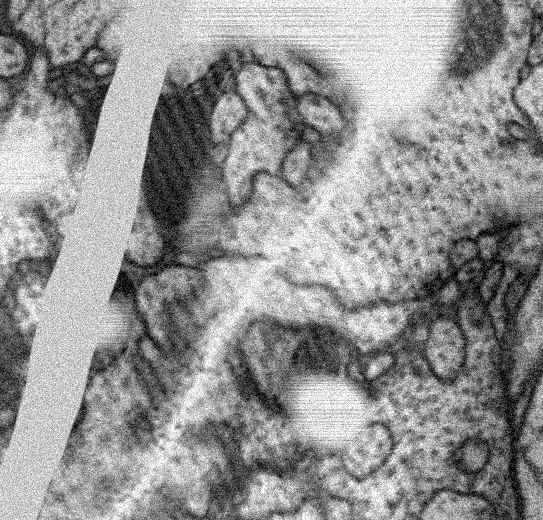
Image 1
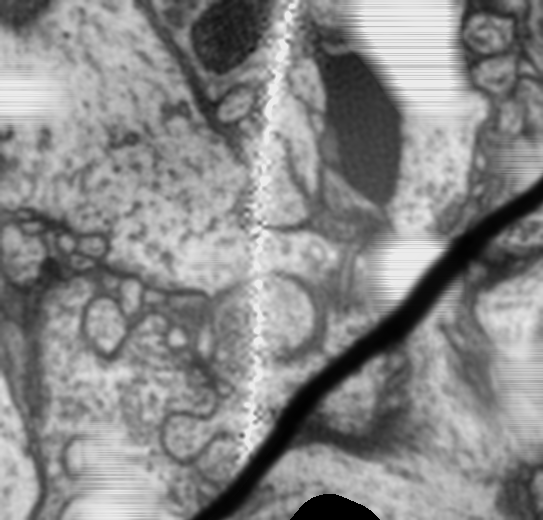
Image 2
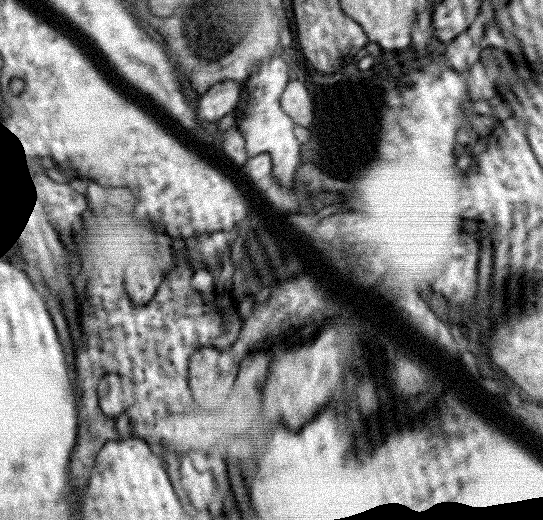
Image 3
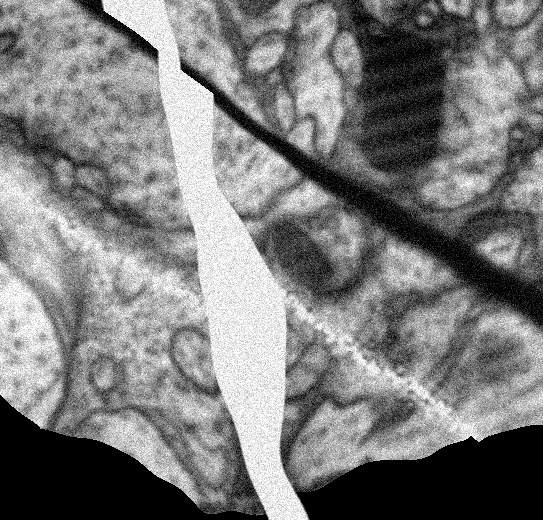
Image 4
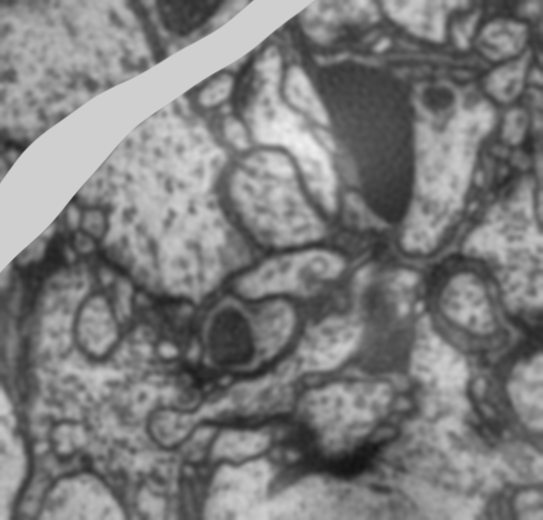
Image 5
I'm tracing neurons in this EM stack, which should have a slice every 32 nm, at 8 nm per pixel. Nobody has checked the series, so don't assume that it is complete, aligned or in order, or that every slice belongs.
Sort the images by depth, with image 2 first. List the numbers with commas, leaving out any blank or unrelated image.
2, 5, 3, 4, 1

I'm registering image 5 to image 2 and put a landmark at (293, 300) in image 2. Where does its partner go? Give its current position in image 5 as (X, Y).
(277, 315)

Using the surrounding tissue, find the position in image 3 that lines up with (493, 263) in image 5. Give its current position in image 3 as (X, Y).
(493, 222)

